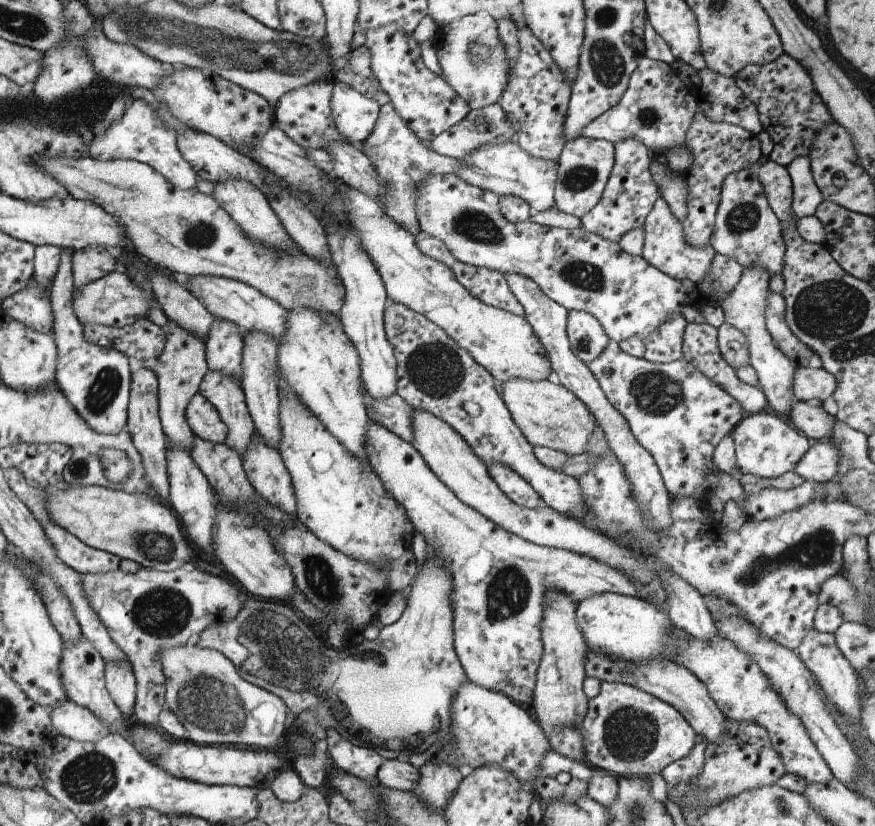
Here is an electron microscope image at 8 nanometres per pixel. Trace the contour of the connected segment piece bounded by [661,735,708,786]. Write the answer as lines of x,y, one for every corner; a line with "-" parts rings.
697,735
696,744
693,746
690,756
681,758
680,761
666,766
661,774
668,786
674,786
679,782
691,781
694,777
698,778
700,776
707,746
707,740
701,735

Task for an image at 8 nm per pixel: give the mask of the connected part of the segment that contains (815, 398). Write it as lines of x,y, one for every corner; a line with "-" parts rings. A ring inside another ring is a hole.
796,367
793,378
793,396
799,401
822,403
833,395
838,384
836,377
820,367

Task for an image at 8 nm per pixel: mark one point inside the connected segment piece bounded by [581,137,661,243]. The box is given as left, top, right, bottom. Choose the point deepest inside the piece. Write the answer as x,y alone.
630,193

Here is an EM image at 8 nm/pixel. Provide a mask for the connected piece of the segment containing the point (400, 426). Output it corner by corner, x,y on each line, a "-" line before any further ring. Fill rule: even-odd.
396,393
383,399
372,399
366,404
370,420
385,426
400,438
412,444
414,438
413,410
405,399

